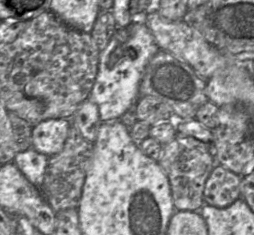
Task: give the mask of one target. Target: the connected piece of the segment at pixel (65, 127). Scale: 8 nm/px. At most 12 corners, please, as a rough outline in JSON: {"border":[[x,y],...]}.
{"border":[[47,119],[32,128],[32,148],[60,153],[71,120]]}

